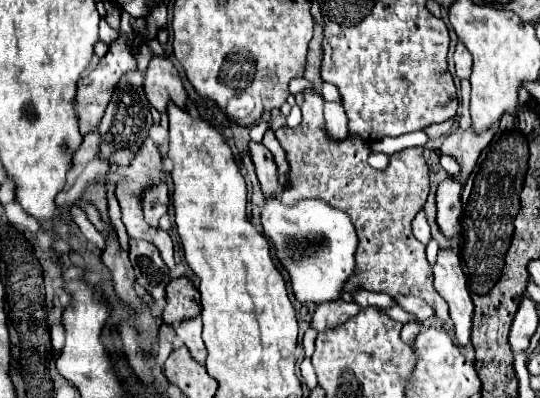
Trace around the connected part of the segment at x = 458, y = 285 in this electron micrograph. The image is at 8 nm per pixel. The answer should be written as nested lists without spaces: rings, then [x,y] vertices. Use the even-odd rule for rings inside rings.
[[[440,250],[434,264],[434,288],[450,306],[450,318],[454,322],[454,332],[458,346],[472,346],[470,330],[474,304],[468,290],[468,280],[462,272],[460,256],[456,252]]]

